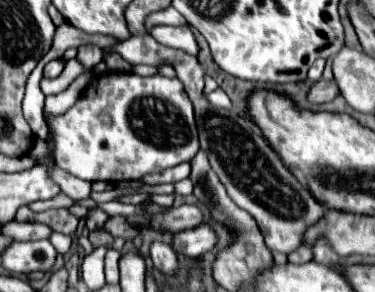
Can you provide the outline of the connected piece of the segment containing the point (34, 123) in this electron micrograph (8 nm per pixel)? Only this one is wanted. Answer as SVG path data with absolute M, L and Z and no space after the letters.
M42 63L36 65L36 69L30 73L28 83L26 83L26 97L24 97L24 119L28 121L32 133L38 139L46 139L48 137L48 125L44 121L44 93L40 91L38 83L42 79Z

